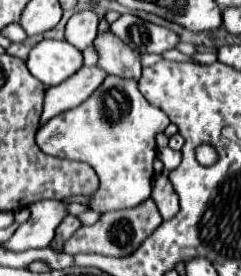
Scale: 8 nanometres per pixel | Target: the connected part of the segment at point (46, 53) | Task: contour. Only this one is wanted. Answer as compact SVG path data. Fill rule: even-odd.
M41 40L27 58L29 72L47 88L61 84L81 68L83 56L65 40Z

